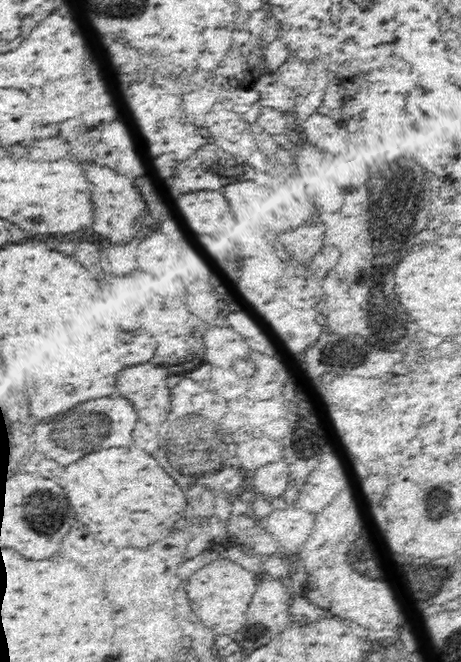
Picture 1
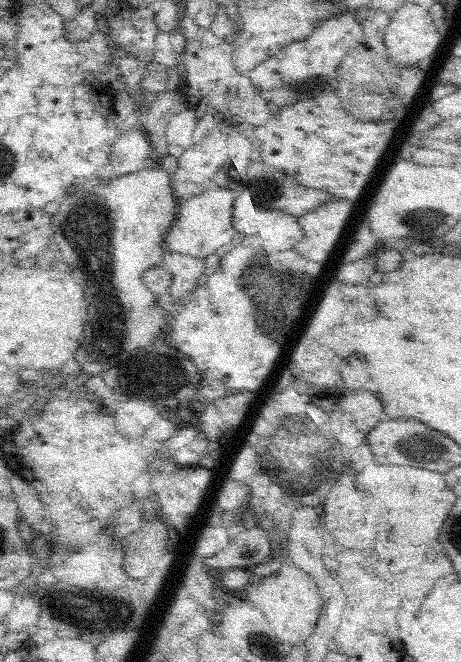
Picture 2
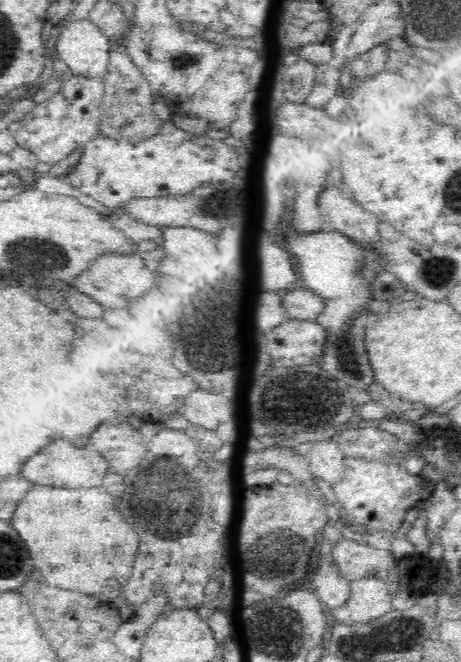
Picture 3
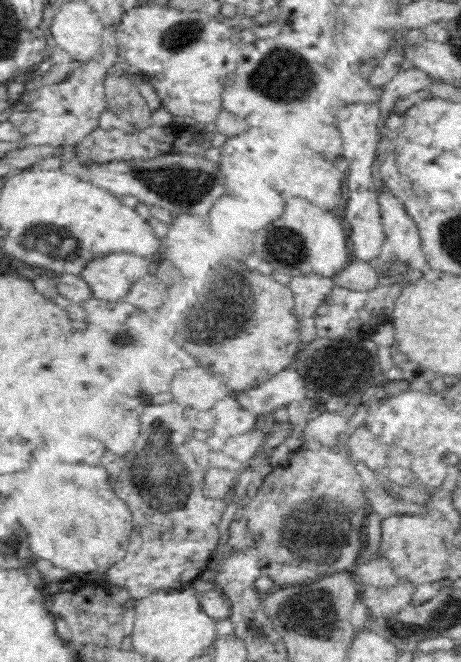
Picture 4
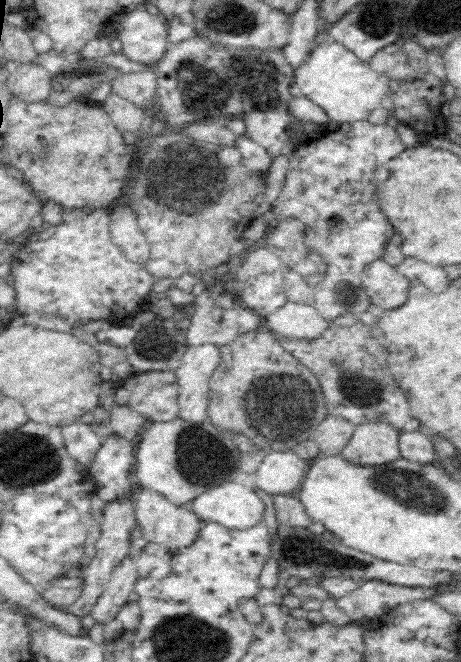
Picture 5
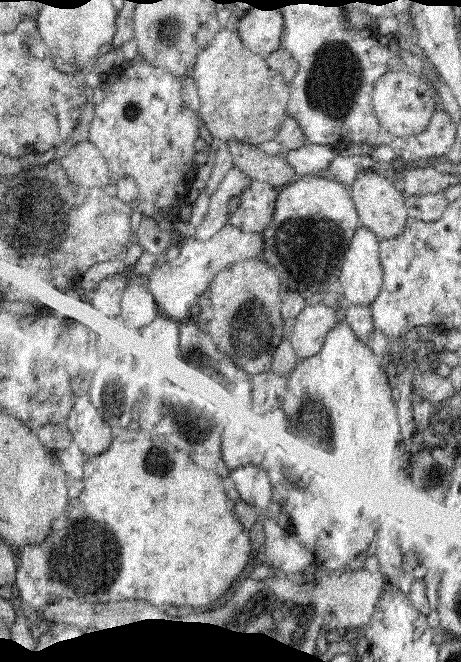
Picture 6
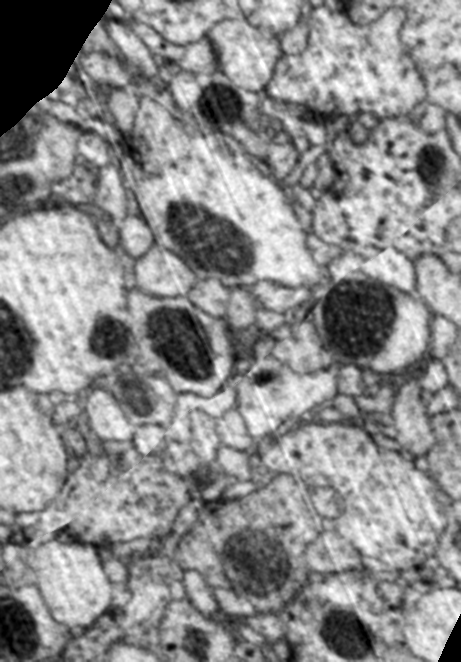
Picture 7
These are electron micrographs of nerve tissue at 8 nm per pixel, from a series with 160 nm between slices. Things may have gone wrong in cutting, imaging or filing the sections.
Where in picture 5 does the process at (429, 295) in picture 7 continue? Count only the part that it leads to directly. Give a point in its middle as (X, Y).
(174, 527)

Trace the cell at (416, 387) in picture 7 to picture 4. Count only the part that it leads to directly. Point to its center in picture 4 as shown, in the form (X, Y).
(358, 276)

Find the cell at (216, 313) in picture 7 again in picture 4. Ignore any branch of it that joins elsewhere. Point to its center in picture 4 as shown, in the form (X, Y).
(149, 292)

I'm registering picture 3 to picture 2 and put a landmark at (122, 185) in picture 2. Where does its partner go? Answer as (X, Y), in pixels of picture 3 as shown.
(319, 211)

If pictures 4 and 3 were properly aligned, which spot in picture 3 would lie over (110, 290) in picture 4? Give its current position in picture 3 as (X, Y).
(123, 314)

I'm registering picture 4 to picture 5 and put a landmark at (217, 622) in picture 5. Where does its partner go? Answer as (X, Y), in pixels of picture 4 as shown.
(260, 106)

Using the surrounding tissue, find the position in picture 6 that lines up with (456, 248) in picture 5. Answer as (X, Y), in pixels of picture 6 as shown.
(55, 510)

